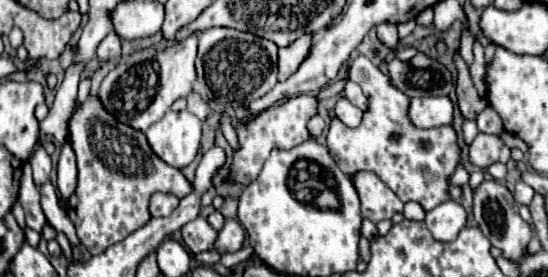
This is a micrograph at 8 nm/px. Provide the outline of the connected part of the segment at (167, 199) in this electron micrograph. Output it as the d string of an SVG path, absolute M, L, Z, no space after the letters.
M155 192L151 196L151 202L149 202L149 210L151 210L151 216L169 216L179 204L179 198L173 196L173 194L165 194L165 192Z

